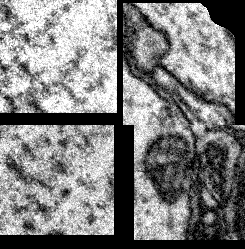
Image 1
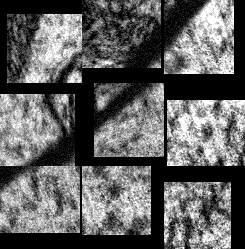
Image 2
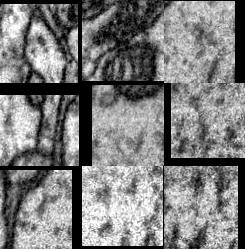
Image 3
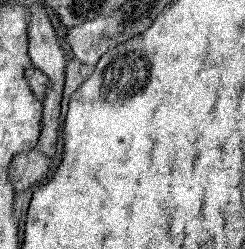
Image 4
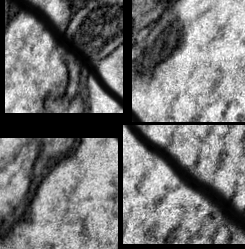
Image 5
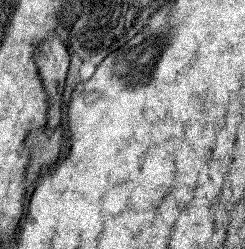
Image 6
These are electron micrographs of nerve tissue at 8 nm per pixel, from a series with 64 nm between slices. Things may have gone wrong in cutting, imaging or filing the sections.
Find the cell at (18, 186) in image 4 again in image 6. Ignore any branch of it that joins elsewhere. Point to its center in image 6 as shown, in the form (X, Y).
(44, 147)

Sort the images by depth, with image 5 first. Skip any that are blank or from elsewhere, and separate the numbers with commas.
5, 2, 6, 1, 3, 4

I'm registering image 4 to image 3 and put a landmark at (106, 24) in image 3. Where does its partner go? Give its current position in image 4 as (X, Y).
(105, 27)

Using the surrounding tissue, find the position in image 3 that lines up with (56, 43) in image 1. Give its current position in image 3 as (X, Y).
(112, 212)

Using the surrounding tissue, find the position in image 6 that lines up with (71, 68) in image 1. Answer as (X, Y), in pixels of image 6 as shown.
(122, 188)

